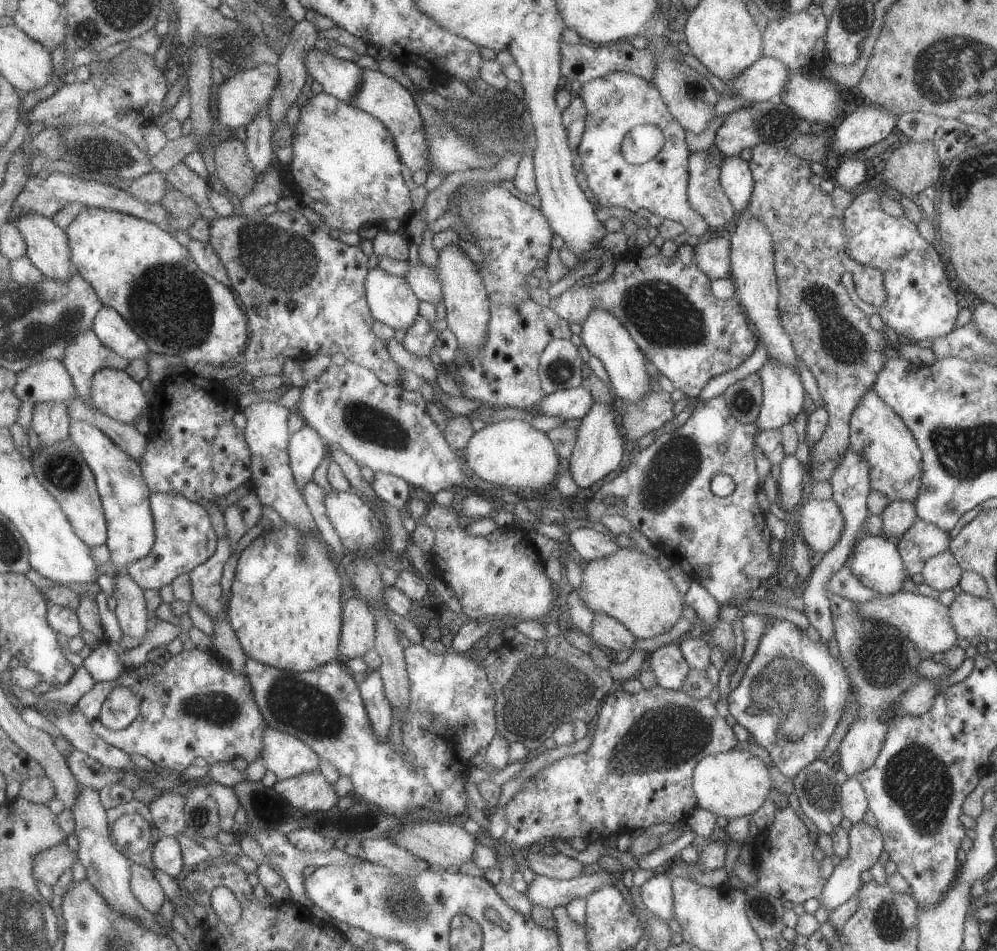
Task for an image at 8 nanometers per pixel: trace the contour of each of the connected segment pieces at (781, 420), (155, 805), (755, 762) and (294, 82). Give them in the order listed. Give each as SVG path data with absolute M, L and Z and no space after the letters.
M767 354L767 360L756 373L762 384L762 403L755 422L757 430L779 429L793 423L805 398L798 372Z
M166 791L154 798L149 805L153 817L152 824L162 835L178 837L187 831L186 795Z
M733 749L703 757L697 761L692 774L691 783L696 796L696 806L727 820L752 815L768 798L773 786L767 767L763 763L749 751Z
M303 19L294 26L294 31L291 34L291 40L287 42L286 49L284 53L280 56L278 67L280 70L279 82L273 91L270 104L268 106L268 111L272 116L272 121L274 122L274 132L280 127L280 124L284 121L287 112L289 112L289 106L299 98L299 94L307 93L307 88L310 78L310 72L306 67L305 55L313 47L316 46L316 42L319 38L319 28L309 22L309 20Z

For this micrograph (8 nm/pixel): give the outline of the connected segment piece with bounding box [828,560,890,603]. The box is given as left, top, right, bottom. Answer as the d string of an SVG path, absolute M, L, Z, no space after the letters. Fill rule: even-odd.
M849 560L828 580L828 596L839 595L853 603L862 603L868 600L880 599L890 594L876 593L864 587L848 566Z

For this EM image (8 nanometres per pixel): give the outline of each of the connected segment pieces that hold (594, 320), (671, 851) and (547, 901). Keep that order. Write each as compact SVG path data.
M599 308L594 309L580 326L582 344L590 355L596 356L602 362L614 394L621 398L623 403L640 403L650 392L650 377L645 371L645 355L636 342L633 342L625 327L609 311Z
M688 827L686 831L671 842L667 842L662 846L659 846L655 850L646 854L645 856L637 860L637 867L640 870L649 871L661 870L666 865L672 863L673 857L683 848L687 847L692 841L697 841L698 836L695 832L691 831Z
M605 870L591 876L579 875L569 880L537 875L528 883L525 895L533 906L554 909L559 905L567 905L573 899L587 897L605 885L616 883L615 876Z

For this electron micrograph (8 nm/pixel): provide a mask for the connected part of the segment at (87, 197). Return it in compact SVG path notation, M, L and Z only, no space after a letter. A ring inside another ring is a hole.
M53 173L46 180L40 177L30 178L25 190L15 199L12 211L10 212L10 220L13 224L17 223L23 217L27 217L32 213L44 217L55 216L65 205L79 203L85 208L101 207L130 214L149 222L158 224L163 230L169 231L171 220L169 212L165 210L161 204L148 203L137 196L131 194L129 190L114 188L113 186L102 184L98 181L93 181L90 178L74 177L69 173Z

